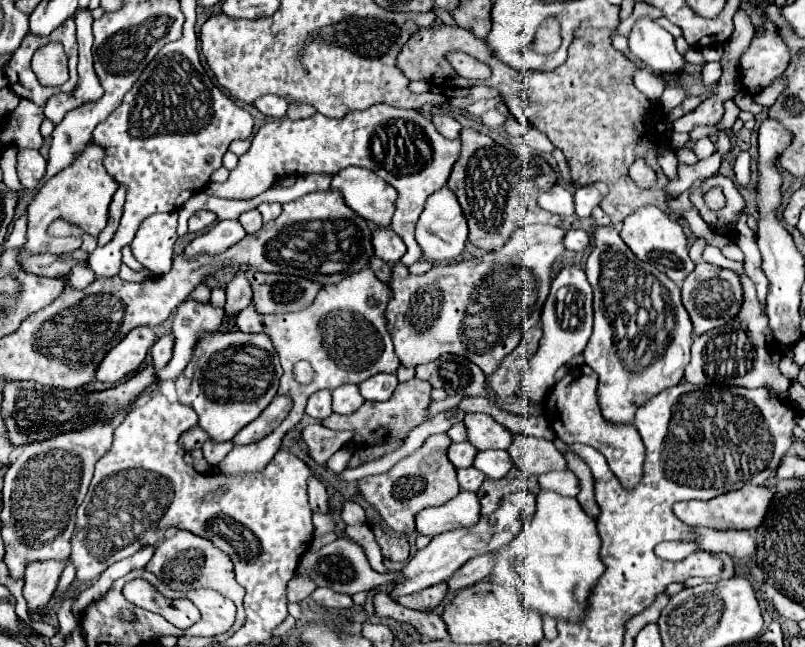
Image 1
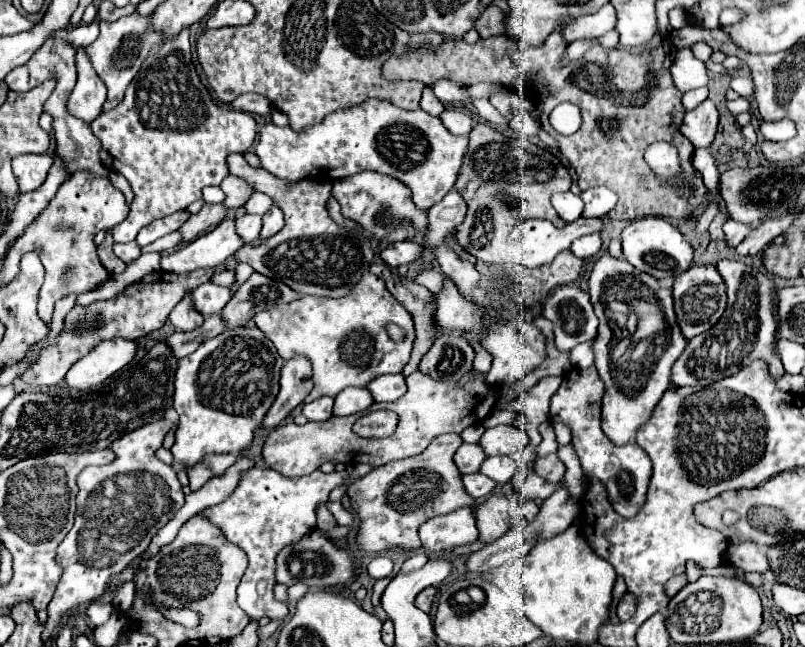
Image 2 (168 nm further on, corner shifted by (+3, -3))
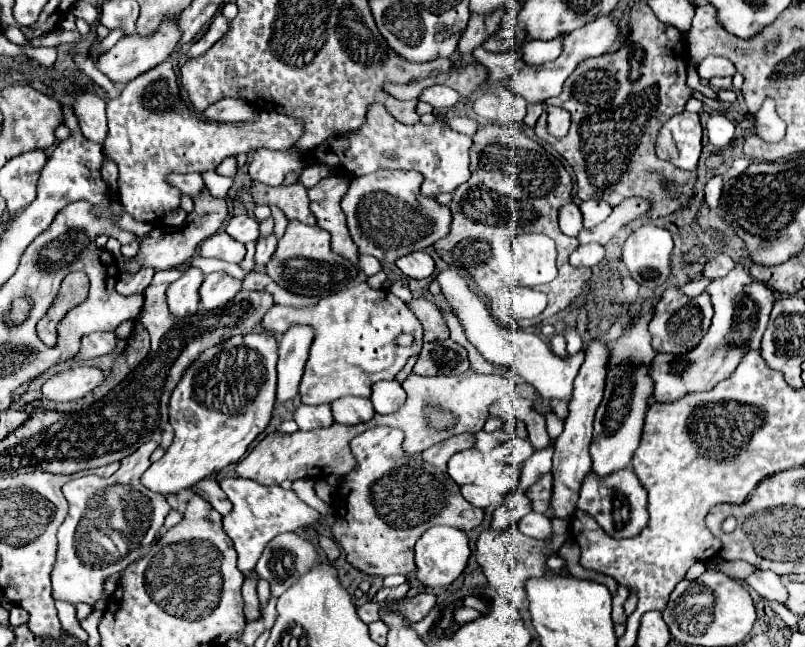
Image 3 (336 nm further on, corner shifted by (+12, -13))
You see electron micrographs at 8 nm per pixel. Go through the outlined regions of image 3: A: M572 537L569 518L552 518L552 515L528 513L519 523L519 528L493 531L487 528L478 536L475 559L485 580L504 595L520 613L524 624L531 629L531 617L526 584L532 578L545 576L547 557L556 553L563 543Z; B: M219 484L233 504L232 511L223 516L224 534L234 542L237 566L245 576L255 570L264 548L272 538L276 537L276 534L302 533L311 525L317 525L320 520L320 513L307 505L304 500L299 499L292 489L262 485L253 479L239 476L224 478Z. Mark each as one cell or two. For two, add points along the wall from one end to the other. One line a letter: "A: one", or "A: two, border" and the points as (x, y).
A: two, border (552, 518), (553, 535), (546, 542), (533, 539), (518, 529)
B: one

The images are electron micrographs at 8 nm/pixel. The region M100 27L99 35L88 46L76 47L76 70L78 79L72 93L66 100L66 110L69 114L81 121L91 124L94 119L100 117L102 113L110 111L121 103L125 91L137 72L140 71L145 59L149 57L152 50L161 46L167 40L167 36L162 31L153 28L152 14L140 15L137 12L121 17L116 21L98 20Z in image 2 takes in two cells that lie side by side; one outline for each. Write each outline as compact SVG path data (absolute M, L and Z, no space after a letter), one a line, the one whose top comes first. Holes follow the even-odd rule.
M133 12L133 14L121 17L116 21L98 20L98 24L99 35L90 45L86 46L86 50L93 69L107 88L106 100L102 105L102 113L105 113L121 103L129 83L140 71L145 59L149 57L152 50L167 40L167 36L162 31L156 31L153 28L152 14L140 15Z
M86 46L76 47L76 70L78 79L66 100L66 110L73 117L91 124L102 115L107 88L93 69Z

